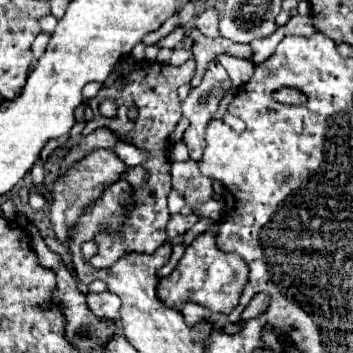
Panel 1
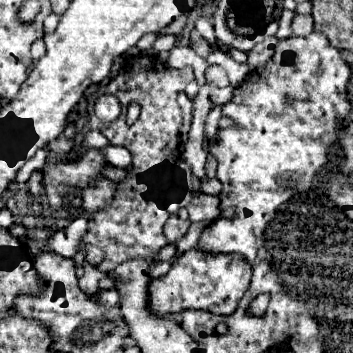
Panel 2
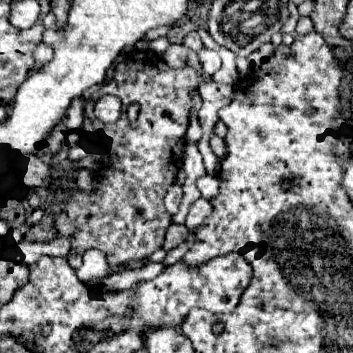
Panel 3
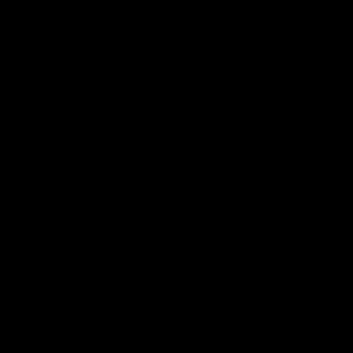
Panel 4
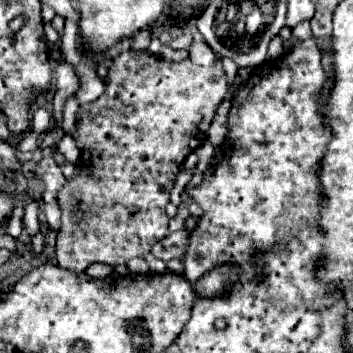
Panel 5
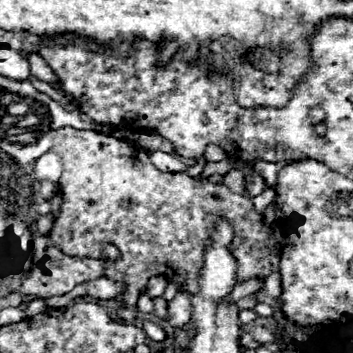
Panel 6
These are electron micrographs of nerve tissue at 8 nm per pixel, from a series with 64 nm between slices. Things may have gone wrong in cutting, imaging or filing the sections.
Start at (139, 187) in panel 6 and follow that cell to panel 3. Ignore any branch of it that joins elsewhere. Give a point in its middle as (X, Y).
(126, 219)

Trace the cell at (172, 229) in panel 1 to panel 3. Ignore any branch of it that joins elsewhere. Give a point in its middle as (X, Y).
(177, 234)

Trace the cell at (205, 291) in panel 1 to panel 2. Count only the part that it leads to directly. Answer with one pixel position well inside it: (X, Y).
(214, 282)

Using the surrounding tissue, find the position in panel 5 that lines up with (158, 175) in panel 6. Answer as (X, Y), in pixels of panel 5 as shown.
(179, 158)

